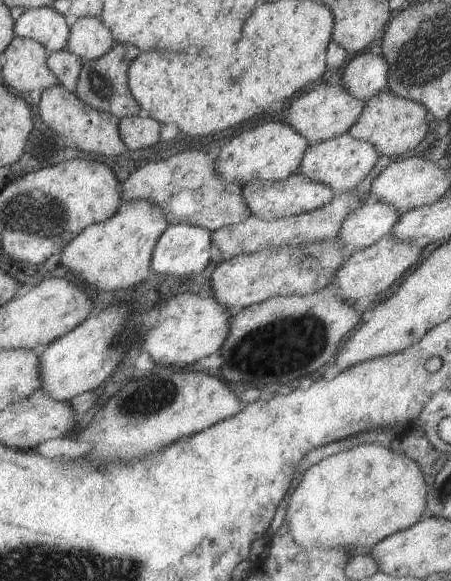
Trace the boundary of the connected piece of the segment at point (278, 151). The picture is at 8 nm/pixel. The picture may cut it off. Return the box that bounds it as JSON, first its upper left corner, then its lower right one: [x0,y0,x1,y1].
[215,122,307,186]

